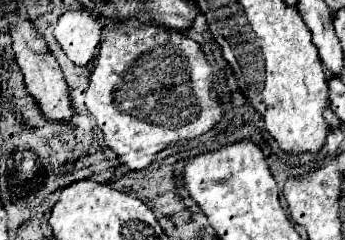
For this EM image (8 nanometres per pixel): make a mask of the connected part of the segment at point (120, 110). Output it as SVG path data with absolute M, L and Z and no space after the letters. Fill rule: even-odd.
M115 18L115 24L105 26L103 30L101 48L97 60L93 62L89 88L85 92L85 108L89 110L89 114L93 114L97 126L103 130L107 148L111 148L117 154L119 162L131 172L145 170L155 162L157 152L209 132L223 118L219 94L213 90L213 68L207 62L201 44L173 28L121 18ZM155 36L157 44L149 48L149 40Z

